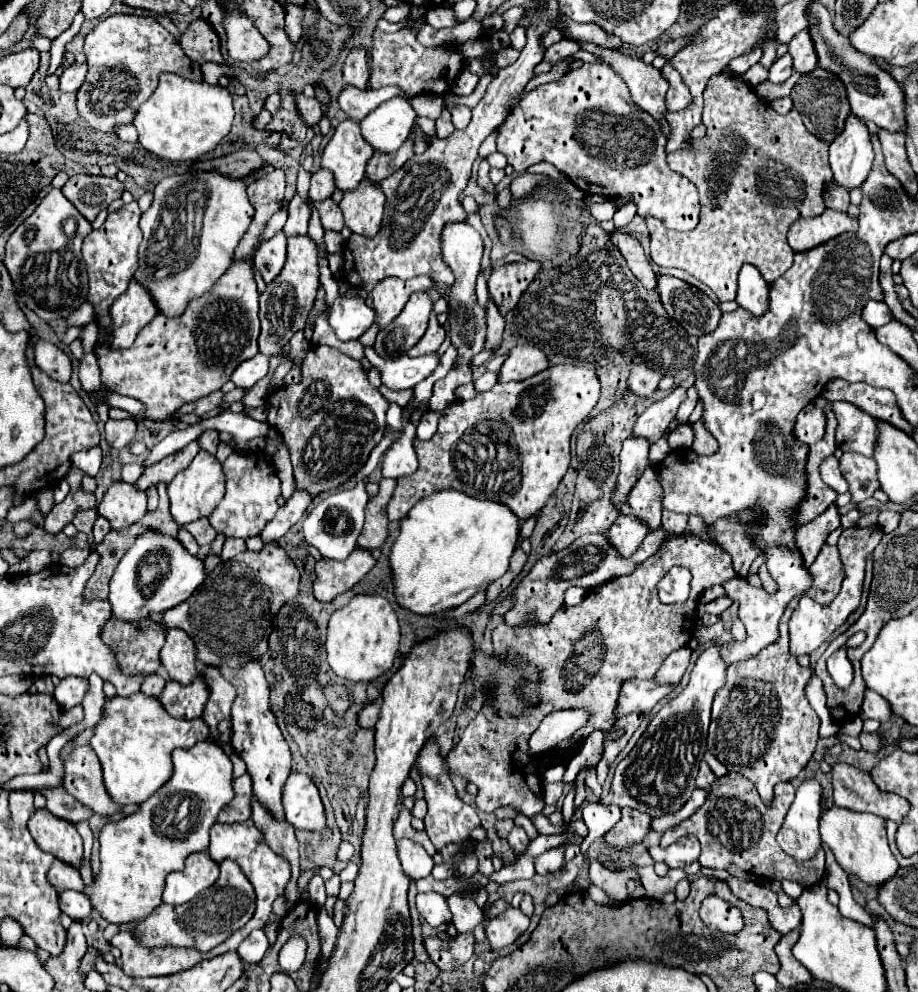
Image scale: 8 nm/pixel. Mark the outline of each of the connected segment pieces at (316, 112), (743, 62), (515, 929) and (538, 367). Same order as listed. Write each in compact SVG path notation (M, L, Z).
M298 97L298 111L300 111L304 123L314 125L322 117L322 103L320 101L308 101L306 97Z
M756 49L756 51L752 51L752 55L744 55L744 57L740 57L740 59L732 59L732 63L730 63L728 67L730 67L730 70L735 74L744 75L750 67L760 61L760 57L762 57L762 49Z
M508 909L504 915L498 915L486 927L490 949L498 951L512 945L528 929L528 925L530 919L520 909Z
M534 343L516 345L500 369L500 381L528 379L528 377L544 371L548 365L550 365L548 357L538 345L534 345Z

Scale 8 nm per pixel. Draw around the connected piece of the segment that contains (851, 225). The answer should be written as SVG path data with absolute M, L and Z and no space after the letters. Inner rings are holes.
M826 209L822 215L794 221L788 229L788 243L794 251L808 251L844 231L856 231L856 227L858 219L842 211Z

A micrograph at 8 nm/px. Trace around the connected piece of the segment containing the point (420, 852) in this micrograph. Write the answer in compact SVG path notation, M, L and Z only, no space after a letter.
M402 839L398 843L398 857L400 857L400 863L402 863L404 873L410 879L428 877L430 871L432 871L432 867L434 867L434 861L426 853L426 849L422 845L410 841L410 839Z

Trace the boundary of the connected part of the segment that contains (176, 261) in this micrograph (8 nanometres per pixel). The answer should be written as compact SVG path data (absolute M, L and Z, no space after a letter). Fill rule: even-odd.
M182 173L164 177L154 189L152 207L142 213L144 241L138 251L134 279L152 295L160 315L180 317L192 299L212 291L220 275L232 265L232 255L254 215L246 197L246 183L220 173ZM196 211L202 211L202 231L196 253Z

